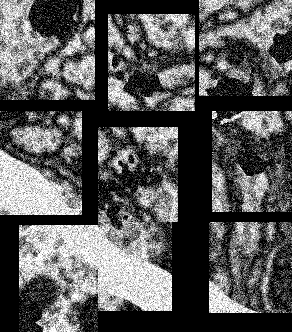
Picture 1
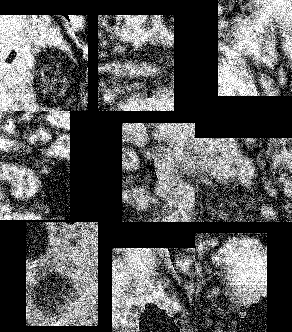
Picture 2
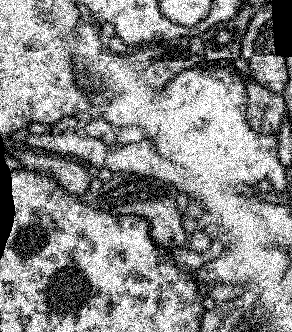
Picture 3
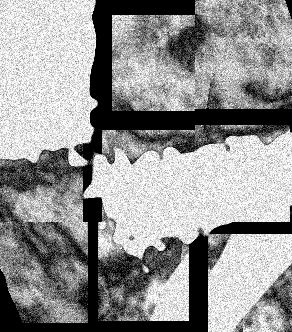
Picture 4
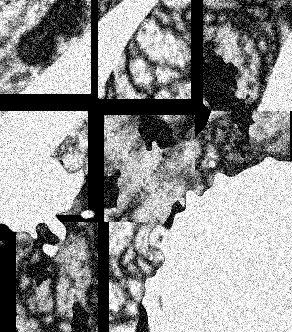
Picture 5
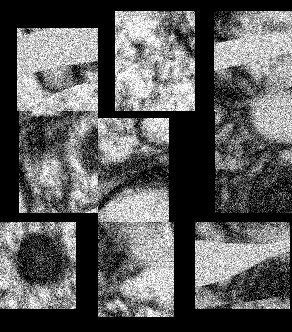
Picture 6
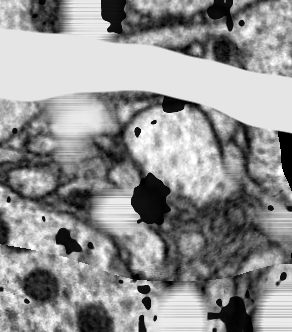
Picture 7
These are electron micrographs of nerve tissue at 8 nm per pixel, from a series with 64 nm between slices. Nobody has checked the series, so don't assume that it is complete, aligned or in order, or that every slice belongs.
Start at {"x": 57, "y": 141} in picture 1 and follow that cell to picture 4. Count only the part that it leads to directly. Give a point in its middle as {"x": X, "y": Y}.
{"x": 237, "y": 103}

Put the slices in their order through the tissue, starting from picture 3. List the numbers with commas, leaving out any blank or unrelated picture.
3, 6, 4, 2, 7, 1, 5

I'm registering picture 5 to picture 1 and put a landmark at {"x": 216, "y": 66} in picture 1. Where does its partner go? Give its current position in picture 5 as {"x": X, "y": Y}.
{"x": 49, "y": 308}

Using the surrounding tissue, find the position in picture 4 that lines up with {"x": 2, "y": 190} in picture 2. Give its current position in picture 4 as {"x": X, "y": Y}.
{"x": 257, "y": 93}

